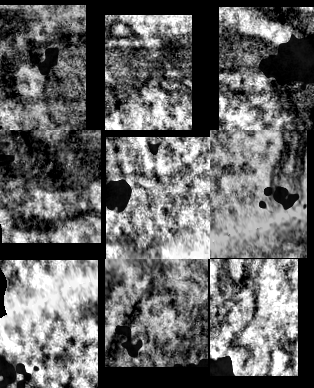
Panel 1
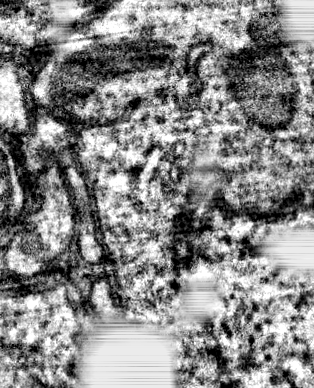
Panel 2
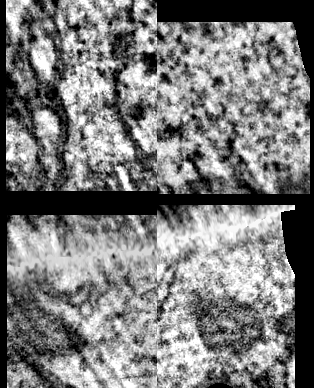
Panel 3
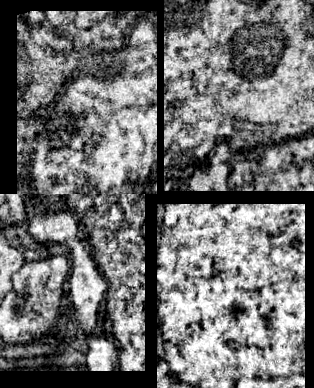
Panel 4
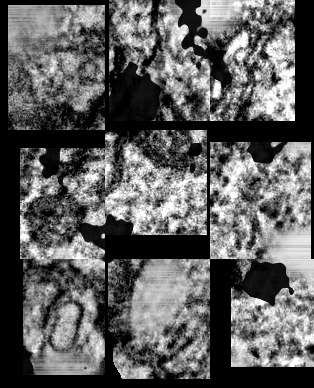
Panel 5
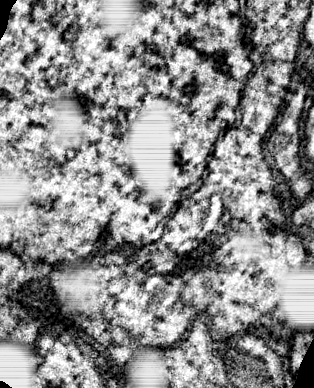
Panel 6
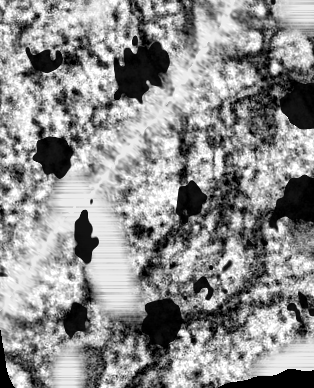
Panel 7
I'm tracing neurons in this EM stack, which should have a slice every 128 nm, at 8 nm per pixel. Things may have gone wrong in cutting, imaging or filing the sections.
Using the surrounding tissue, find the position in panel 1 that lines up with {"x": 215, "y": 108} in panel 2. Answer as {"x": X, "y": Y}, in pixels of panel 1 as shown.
{"x": 134, "y": 113}

